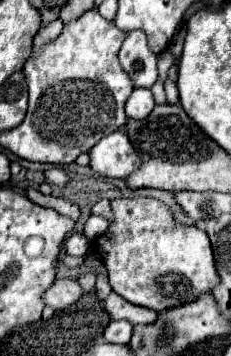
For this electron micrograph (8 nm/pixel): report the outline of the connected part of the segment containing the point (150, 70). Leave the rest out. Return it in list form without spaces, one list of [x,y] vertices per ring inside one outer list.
[[[142,30],[128,32],[122,48],[120,48],[120,64],[128,72],[130,80],[136,88],[152,88],[158,70],[156,70],[156,54],[148,48],[146,34]]]

